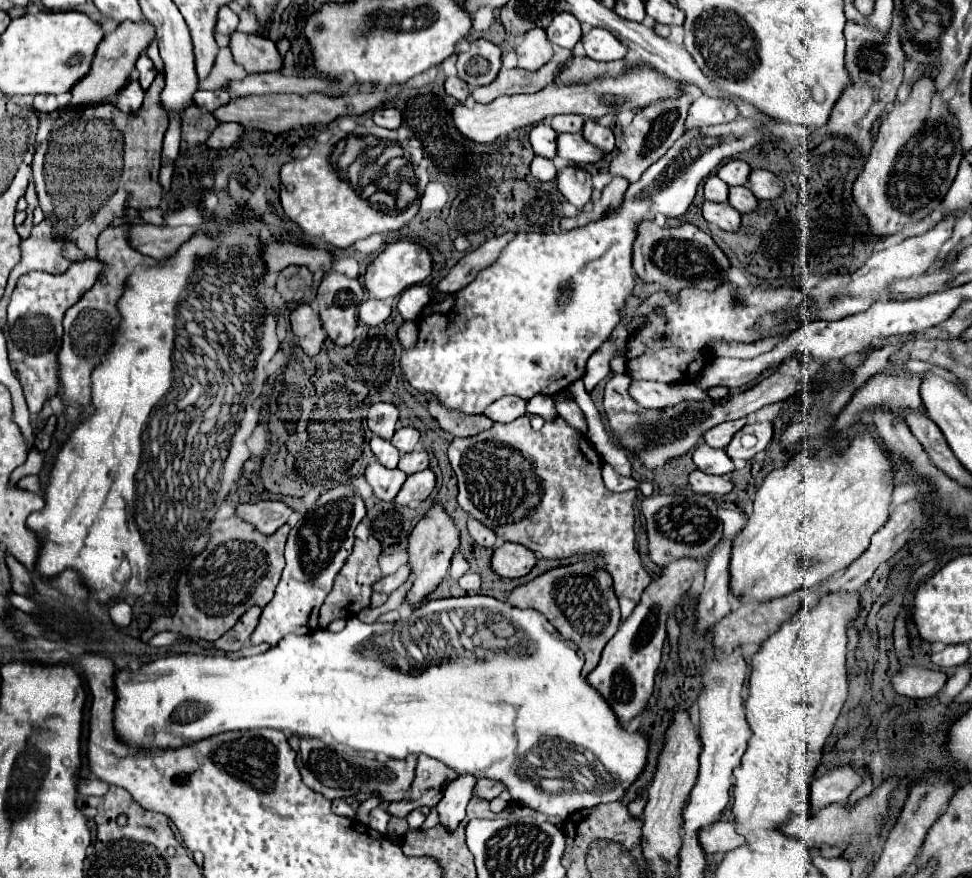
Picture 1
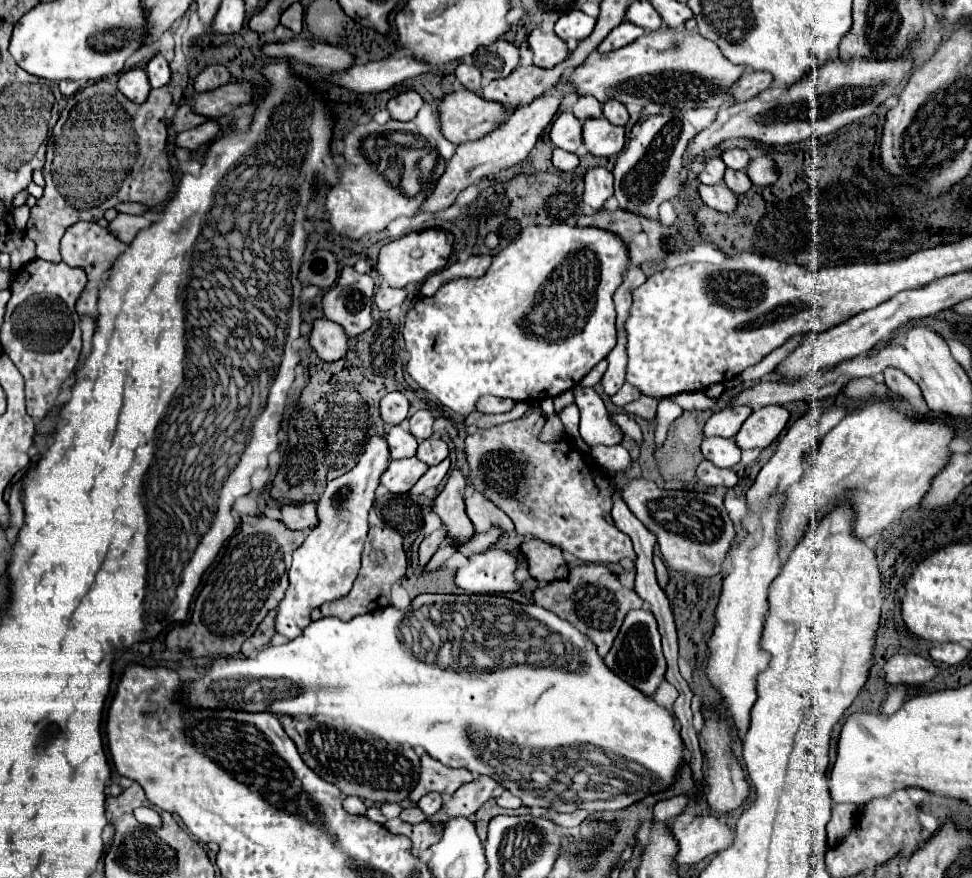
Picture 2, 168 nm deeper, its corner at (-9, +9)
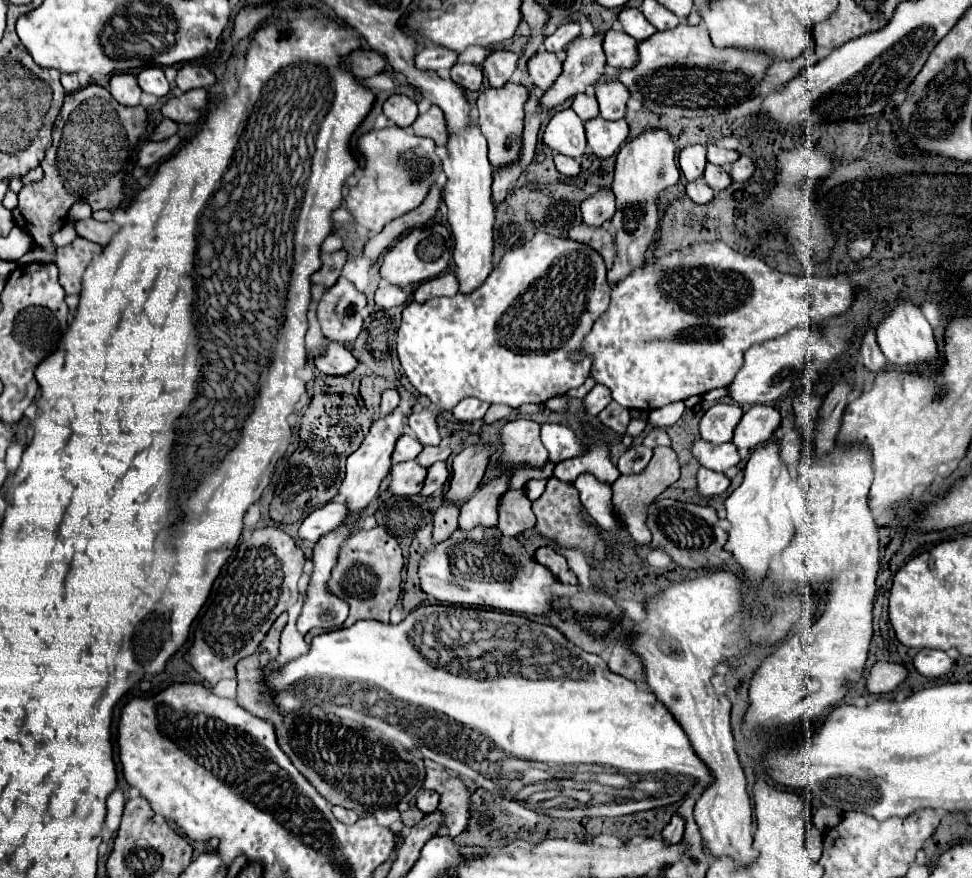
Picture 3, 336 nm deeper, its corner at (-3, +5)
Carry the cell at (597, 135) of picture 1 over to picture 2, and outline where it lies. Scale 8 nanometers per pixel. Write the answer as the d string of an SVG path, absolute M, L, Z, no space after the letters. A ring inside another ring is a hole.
M608 100L604 104L604 118L608 118L616 126L624 126L628 122L628 110L618 100Z

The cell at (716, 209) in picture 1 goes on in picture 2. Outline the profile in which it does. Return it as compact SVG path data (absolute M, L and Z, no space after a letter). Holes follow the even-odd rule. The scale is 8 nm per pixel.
M724 182L714 184L714 186L704 186L698 184L698 194L702 198L702 202L714 210L720 212L734 212L736 208L736 196L728 190L728 186Z

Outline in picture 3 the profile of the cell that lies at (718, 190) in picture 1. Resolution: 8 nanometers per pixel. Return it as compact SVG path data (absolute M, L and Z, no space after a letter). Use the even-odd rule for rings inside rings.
M700 144L684 148L680 152L680 156L678 156L678 164L680 164L680 170L684 172L684 176L686 176L688 182L694 182L696 178L702 178L704 168L708 164L708 160L706 160L706 148L700 146Z

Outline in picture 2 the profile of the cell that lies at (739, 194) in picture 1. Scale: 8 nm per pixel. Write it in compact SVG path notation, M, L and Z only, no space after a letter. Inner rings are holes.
M726 168L726 172L724 172L724 184L726 184L734 194L744 194L744 192L748 192L750 186L752 186L752 182L750 182L748 176L746 176L746 172L742 172L742 170L730 170L730 168Z

